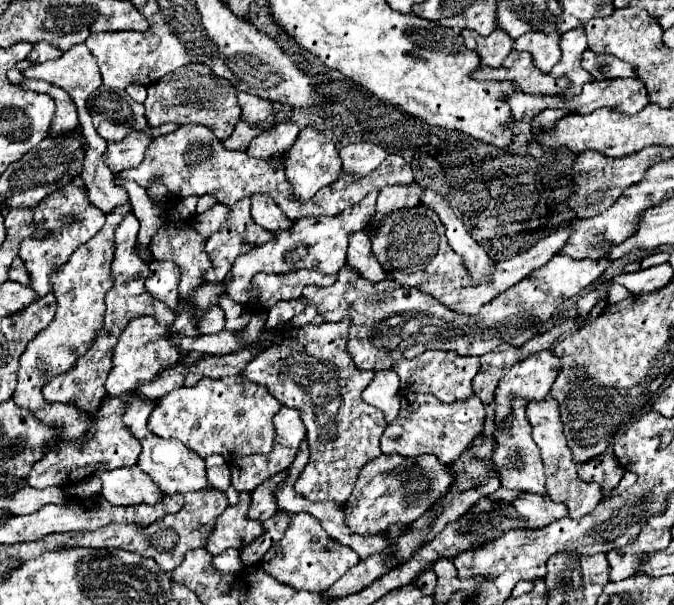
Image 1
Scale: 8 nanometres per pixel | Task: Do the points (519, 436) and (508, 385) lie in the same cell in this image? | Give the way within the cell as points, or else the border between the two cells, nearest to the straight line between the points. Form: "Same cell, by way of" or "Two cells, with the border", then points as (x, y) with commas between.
Two cells, with the border (497, 430), (503, 429), (504, 427), (510, 427), (510, 425), (512, 424), (512, 401), (514, 400), (514, 397), (521, 397), (528, 403)

